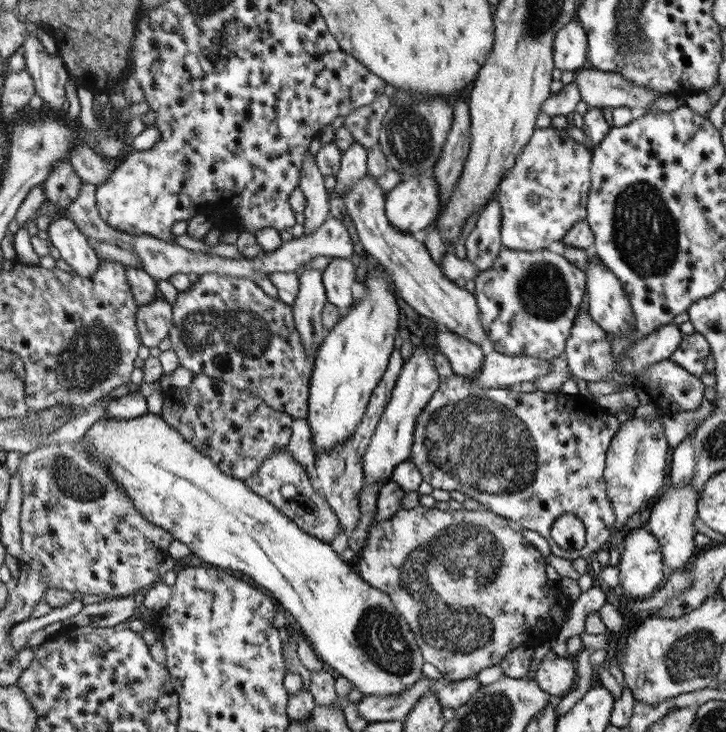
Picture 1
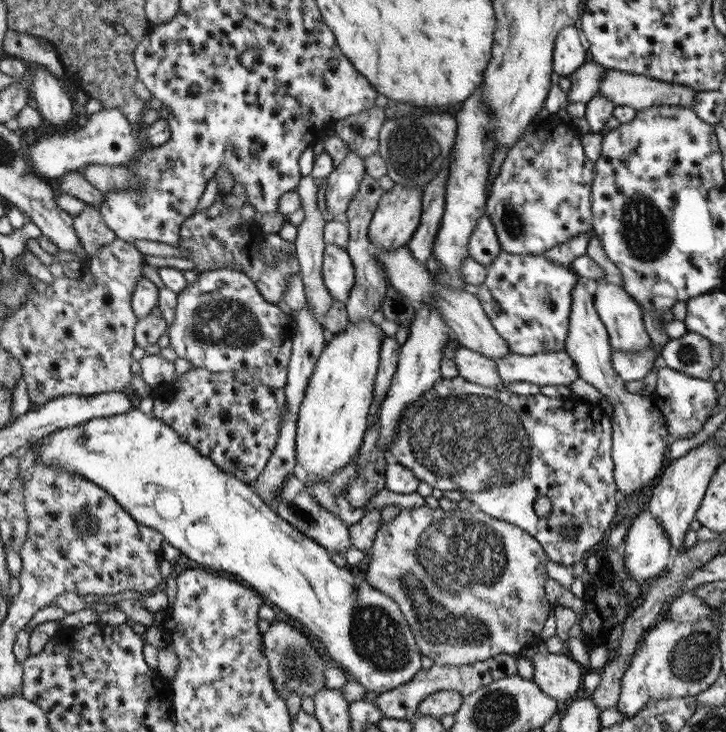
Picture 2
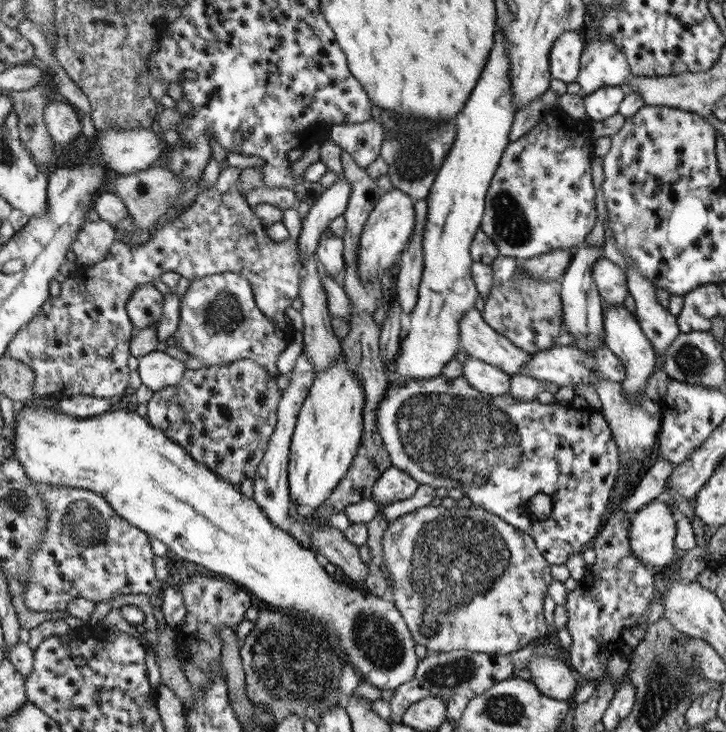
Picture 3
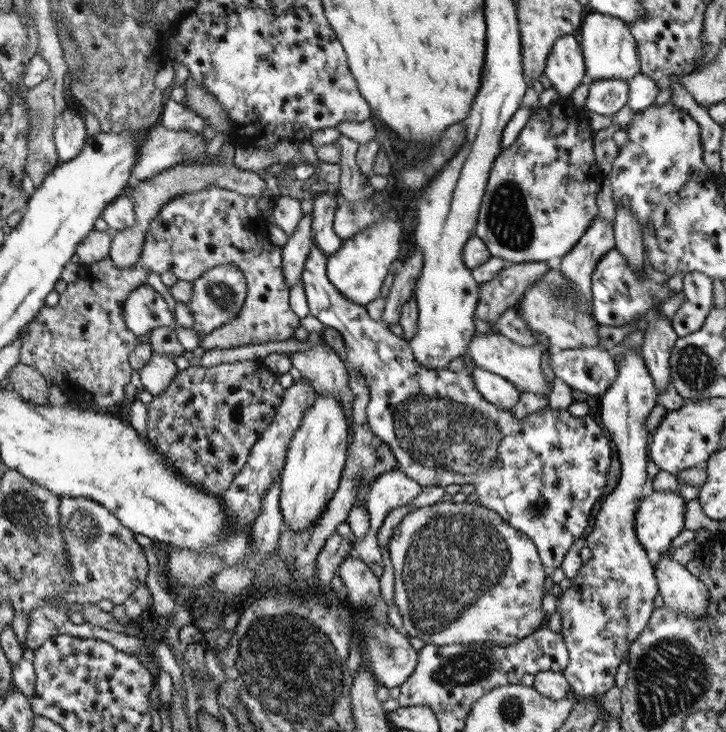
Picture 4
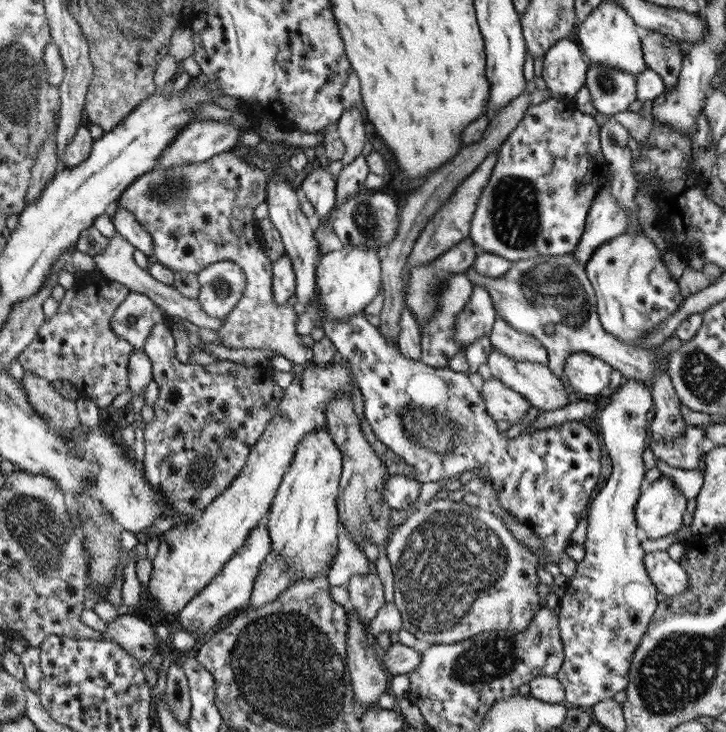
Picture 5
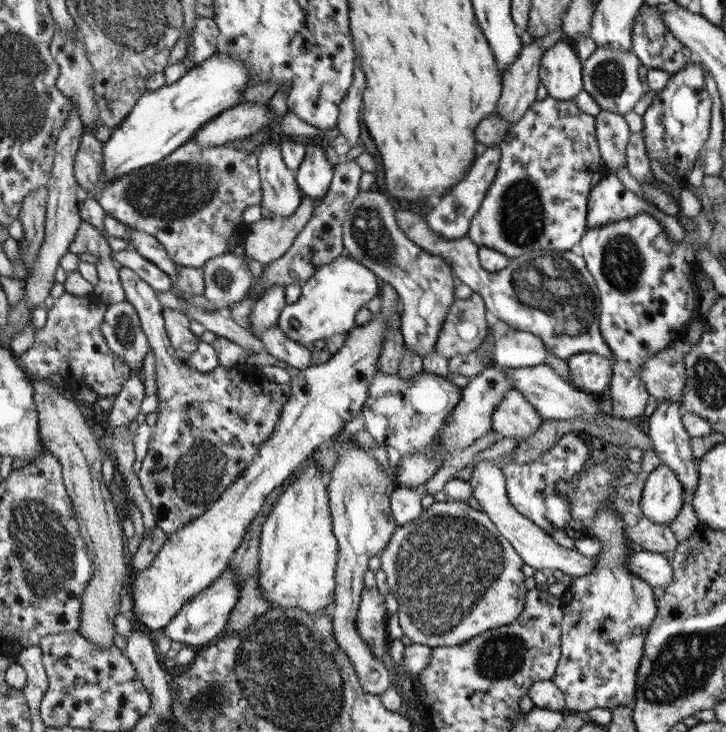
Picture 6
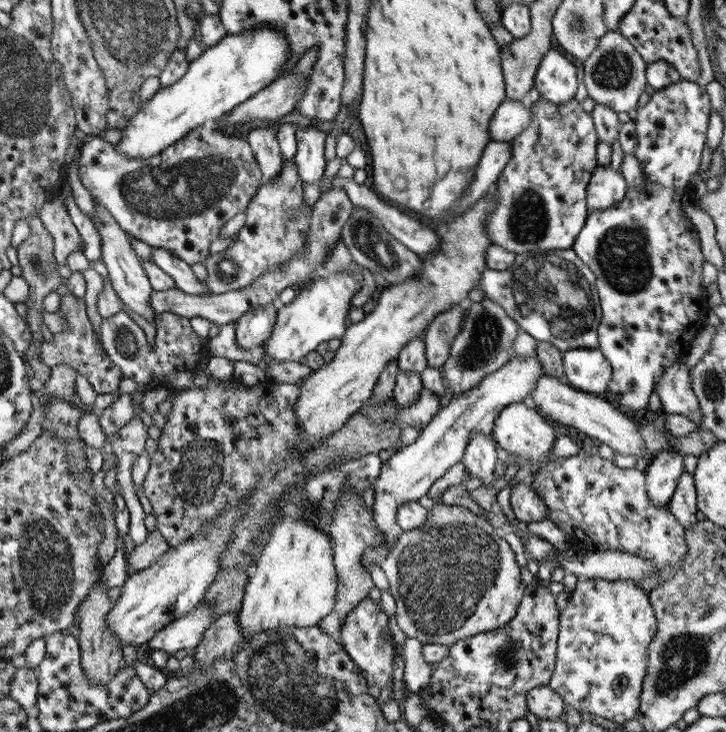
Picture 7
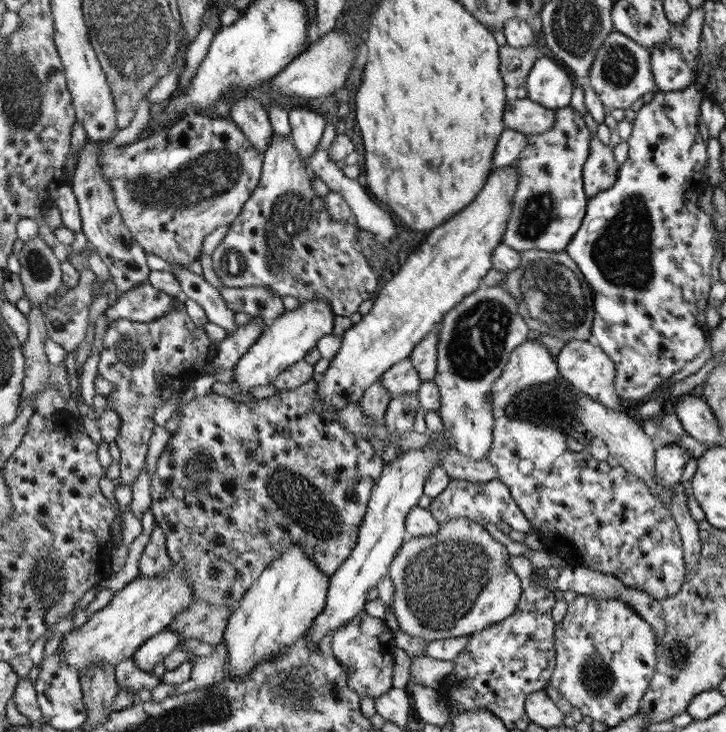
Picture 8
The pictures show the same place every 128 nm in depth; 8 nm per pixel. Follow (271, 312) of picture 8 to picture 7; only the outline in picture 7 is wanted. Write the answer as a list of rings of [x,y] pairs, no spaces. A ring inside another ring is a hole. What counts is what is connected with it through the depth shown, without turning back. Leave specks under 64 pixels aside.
[[[341,186],[331,187],[323,192],[313,204],[307,242],[303,244],[305,248],[299,254],[295,254],[288,262],[282,264],[281,268],[275,268],[275,270],[263,274],[252,285],[245,286],[244,289],[228,291],[222,294],[210,294],[208,296],[186,294],[176,287],[165,291],[153,290],[150,293],[149,305],[153,308],[156,316],[170,311],[189,319],[193,316],[202,316],[202,318],[221,326],[236,322],[243,314],[255,308],[264,308],[266,304],[271,302],[279,304],[279,296],[282,290],[305,281],[319,264],[327,261],[325,258],[329,255],[337,240],[341,239],[343,226],[349,220],[353,207],[347,192],[344,192]]]

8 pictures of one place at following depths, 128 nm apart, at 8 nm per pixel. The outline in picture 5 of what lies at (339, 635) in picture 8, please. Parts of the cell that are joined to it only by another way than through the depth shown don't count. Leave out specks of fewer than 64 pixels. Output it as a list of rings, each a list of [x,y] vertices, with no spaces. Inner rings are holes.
[[[355,574],[343,579],[349,590],[350,602],[368,627],[378,611],[385,605],[382,582],[377,574]]]

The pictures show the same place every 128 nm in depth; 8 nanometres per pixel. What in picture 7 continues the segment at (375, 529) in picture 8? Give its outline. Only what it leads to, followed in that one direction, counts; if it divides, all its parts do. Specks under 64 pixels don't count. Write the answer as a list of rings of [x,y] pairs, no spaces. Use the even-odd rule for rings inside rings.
[[[536,355],[534,358],[509,359],[499,370],[488,374],[478,383],[478,387],[468,390],[458,398],[453,398],[444,409],[441,409],[432,422],[421,430],[415,442],[408,446],[404,445],[396,449],[391,457],[383,462],[380,474],[374,482],[374,505],[373,521],[375,527],[383,534],[383,543],[364,550],[361,556],[361,564],[368,573],[371,572],[373,564],[380,565],[380,562],[395,545],[400,533],[397,524],[398,507],[417,502],[425,496],[435,480],[446,474],[446,471],[454,464],[462,460],[465,446],[468,444],[472,434],[486,434],[494,440],[494,422],[496,416],[507,405],[528,400],[530,391],[534,391],[538,379],[546,376],[542,364]]]

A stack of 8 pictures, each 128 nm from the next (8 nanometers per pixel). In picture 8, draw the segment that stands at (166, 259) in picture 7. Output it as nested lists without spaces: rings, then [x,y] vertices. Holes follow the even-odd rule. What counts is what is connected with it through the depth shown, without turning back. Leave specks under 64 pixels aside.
[[[172,262],[172,265],[175,267],[174,276],[182,285],[181,297],[192,298],[198,302],[205,310],[208,320],[224,328],[227,336],[235,334],[239,327],[234,321],[235,312],[227,307],[220,290],[214,288],[202,275],[190,272],[183,264]]]

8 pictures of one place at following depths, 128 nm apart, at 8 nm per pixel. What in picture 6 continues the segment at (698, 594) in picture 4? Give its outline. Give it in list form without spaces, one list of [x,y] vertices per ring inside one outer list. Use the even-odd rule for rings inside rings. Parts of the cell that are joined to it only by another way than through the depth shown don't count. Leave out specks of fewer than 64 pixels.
[[[634,551],[627,556],[625,568],[636,576],[645,580],[650,586],[666,588],[673,579],[671,563],[668,563],[664,554],[648,551]]]

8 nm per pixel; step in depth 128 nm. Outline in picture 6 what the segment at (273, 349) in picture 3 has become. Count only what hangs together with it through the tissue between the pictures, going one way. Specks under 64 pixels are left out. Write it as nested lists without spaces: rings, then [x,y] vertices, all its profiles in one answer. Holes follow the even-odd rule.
[[[226,253],[206,261],[205,265],[201,267],[205,278],[203,295],[215,304],[216,310],[242,301],[253,284],[253,271],[250,270],[248,263],[241,254]]]

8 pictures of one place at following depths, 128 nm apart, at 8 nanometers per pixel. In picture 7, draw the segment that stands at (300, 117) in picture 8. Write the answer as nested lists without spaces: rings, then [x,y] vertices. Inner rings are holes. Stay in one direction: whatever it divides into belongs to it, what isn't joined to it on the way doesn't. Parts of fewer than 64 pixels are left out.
[[[310,125],[297,127],[295,137],[298,150],[293,161],[304,184],[322,181],[327,162],[325,158],[327,134]]]

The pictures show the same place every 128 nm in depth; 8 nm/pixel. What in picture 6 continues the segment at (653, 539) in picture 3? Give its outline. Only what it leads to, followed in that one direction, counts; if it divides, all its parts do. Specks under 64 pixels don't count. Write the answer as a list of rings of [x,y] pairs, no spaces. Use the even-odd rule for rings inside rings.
[[[662,463],[647,475],[641,499],[642,512],[656,524],[669,525],[685,503],[682,482]]]

